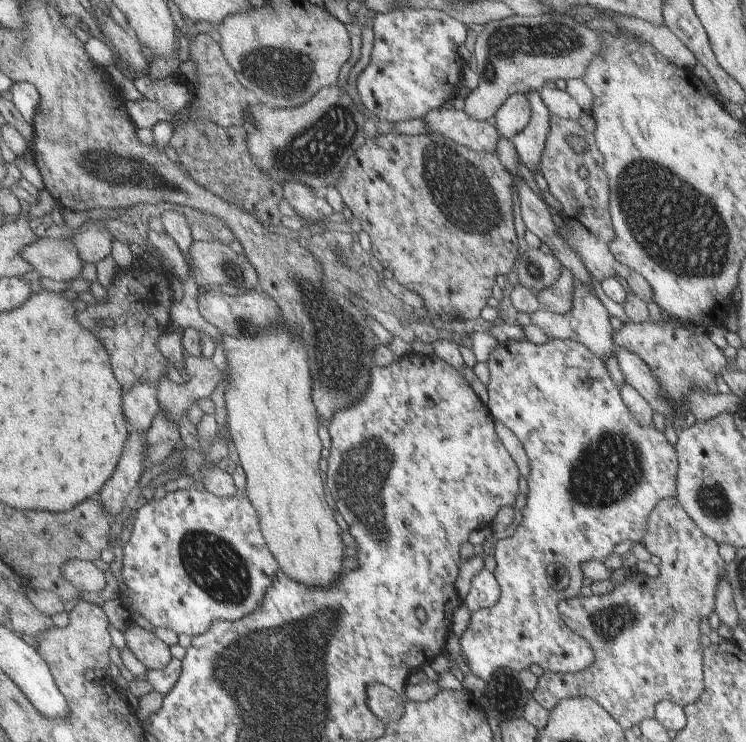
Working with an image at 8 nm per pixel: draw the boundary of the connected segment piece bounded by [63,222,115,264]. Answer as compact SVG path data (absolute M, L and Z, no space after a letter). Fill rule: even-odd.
M87 222L81 227L81 232L77 236L77 242L75 240L66 239L78 248L82 262L92 262L97 264L101 260L105 260L112 251L112 242L115 240L109 230L99 224L99 222Z

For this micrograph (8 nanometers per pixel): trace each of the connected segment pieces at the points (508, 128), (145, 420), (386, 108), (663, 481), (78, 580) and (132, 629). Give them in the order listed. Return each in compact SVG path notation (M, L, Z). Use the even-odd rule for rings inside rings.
M513 93L494 112L496 131L499 136L513 138L521 132L530 119L530 104L523 93Z
M140 381L123 400L127 402L124 408L127 410L126 419L130 422L131 432L136 429L140 433L145 433L158 412L155 389L145 381Z
M403 9L375 14L371 21L373 42L369 61L355 78L360 102L368 114L393 123L401 122L425 117L430 110L441 107L447 98L451 98L455 86L459 86L461 72L461 58L457 56L457 50L459 46L463 46L467 38L463 25L462 22L437 9ZM419 62L423 62L423 66L427 66L429 62L431 80L435 78L437 84L441 82L443 86L419 86Z
M523 335L521 340L513 340L513 342L507 342L507 344L497 343L489 354L486 365L489 373L489 381L486 386L489 397L487 408L491 410L495 420L509 428L521 443L528 458L530 474L526 479L528 494L526 504L521 512L522 518L519 525L511 536L504 539L493 539L495 569L492 573L500 586L499 598L493 606L476 610L470 614L467 628L458 638L461 654L466 660L470 673L477 678L481 678L484 682L489 680L494 671L507 670L516 674L520 670L527 669L531 664L537 664L545 672L549 671L555 674L576 673L586 669L594 661L594 651L587 640L576 635L570 627L561 622L559 612L557 612L557 602L572 599L573 596L579 594L579 590L581 590L581 562L585 562L585 560L602 562L605 556L613 550L613 546L619 544L619 542L625 542L625 540L632 543L641 542L641 536L646 533L649 516L653 512L654 506L658 504L659 500L671 499L676 496L675 472L678 472L678 458L675 458L673 446L665 440L665 436L659 432L652 422L648 425L640 425L637 422L629 408L624 402L621 402L622 396L619 396L617 388L613 386L603 362L581 343L569 339L549 339L542 344L533 344ZM553 562L562 564L568 572L569 583L563 590L553 590L545 577L547 566L553 564Z
M71 559L65 566L62 566L62 575L80 592L101 592L107 584L101 569L93 562L83 559Z
M132 623L123 633L127 646L146 669L161 670L171 660L169 647L151 632Z

